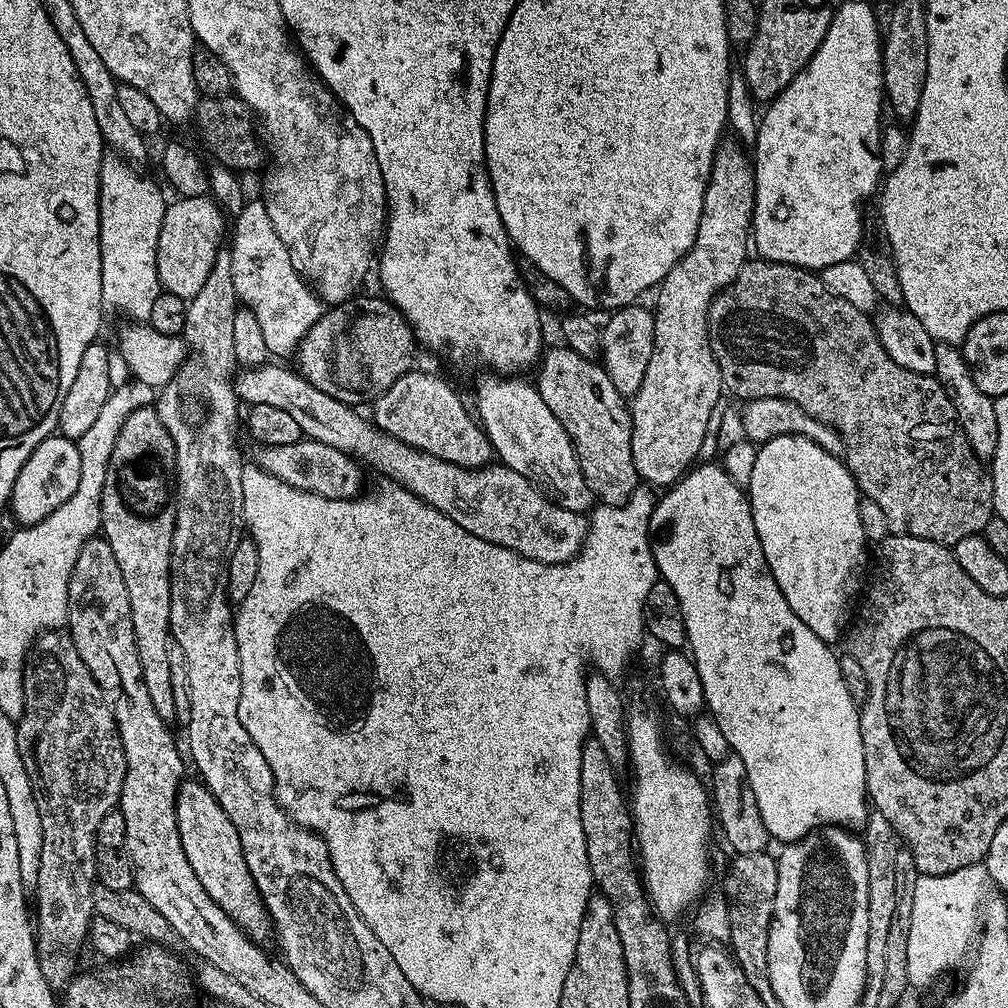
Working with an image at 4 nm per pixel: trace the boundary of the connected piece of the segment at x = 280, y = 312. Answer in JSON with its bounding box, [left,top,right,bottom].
[230,199,325,358]

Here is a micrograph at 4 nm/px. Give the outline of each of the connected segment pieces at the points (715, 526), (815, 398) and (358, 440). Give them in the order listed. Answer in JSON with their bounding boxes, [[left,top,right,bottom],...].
[[654,462,870,842],[708,258,994,546],[234,362,589,564]]

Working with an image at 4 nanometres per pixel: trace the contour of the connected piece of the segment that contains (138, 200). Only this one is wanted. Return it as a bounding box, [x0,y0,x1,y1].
[100,155,166,322]

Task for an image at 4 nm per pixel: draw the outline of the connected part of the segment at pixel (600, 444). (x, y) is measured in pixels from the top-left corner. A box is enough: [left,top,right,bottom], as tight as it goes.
[534,346,638,504]

